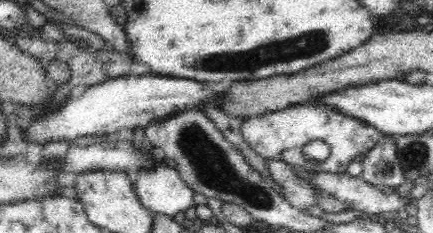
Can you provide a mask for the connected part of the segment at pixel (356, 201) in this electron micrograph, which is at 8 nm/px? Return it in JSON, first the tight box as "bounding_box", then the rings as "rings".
{"bounding_box":[309,172,415,217],"rings":[[[315,172],[309,184],[345,203],[347,208],[363,211],[365,216],[370,217],[384,212],[393,213],[403,209],[405,204],[415,203],[409,196],[401,197],[397,191],[386,194],[377,185],[367,183],[363,177],[353,177],[347,172]]]}

